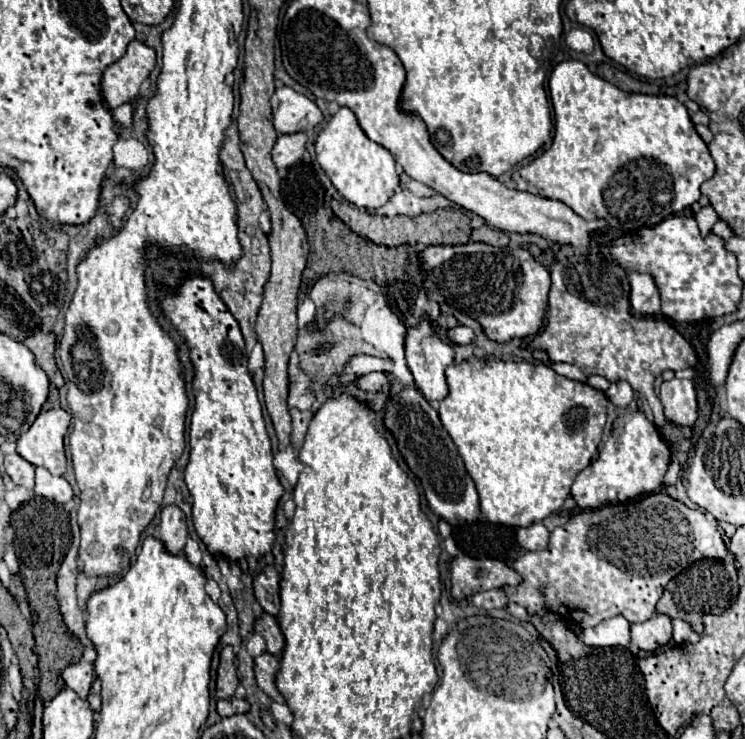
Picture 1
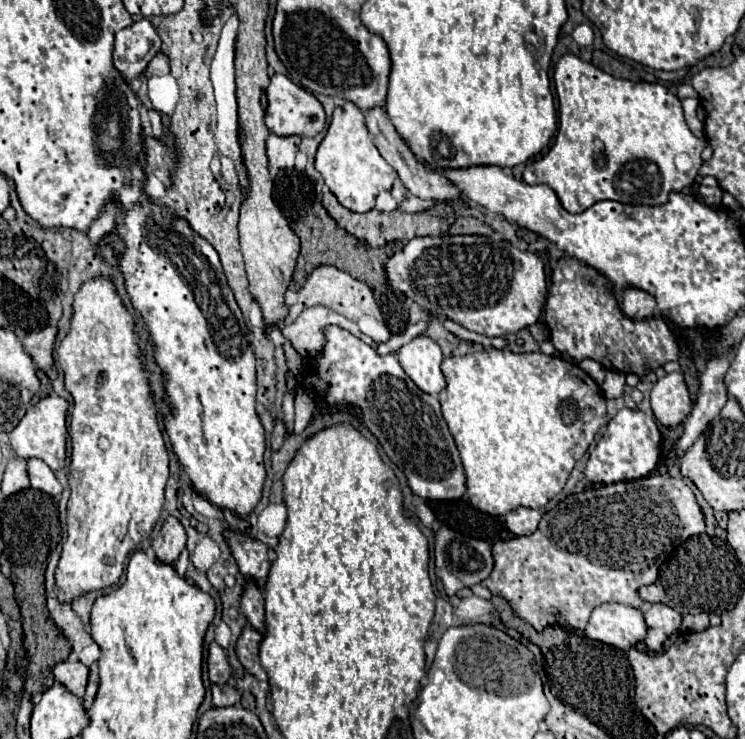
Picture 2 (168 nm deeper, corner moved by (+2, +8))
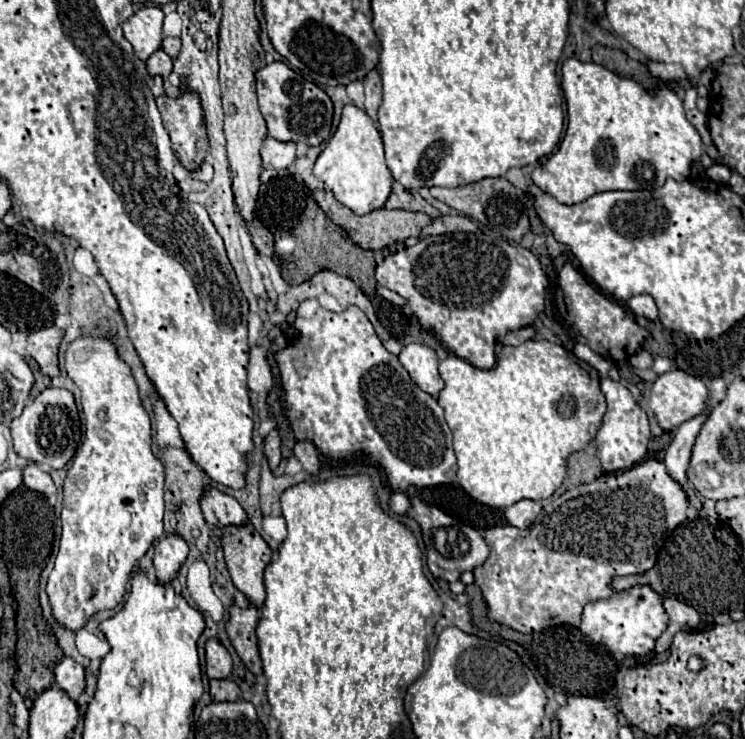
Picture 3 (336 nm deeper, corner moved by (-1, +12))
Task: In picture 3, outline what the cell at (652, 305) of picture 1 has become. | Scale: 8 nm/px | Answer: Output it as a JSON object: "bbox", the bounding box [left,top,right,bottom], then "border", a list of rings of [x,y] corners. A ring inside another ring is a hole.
{"bbox":[626,296,658,320],"border":[[[632,296],[626,304],[636,316],[644,316],[648,320],[658,318],[658,308],[656,308],[656,302],[652,296]]]}

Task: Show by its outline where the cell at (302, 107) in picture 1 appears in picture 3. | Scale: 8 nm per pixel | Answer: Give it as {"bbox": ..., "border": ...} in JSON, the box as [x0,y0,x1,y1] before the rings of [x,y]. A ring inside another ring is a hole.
{"bbox":[256,62,332,146],"border":[[[272,62],[256,72],[260,112],[268,124],[268,134],[282,142],[306,142],[318,146],[332,134],[332,102],[314,82],[304,80],[284,62]]]}

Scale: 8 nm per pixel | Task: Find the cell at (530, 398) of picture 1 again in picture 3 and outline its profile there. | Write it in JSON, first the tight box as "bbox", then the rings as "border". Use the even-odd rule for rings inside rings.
{"bbox":[438,340,606,510],"border":[[[526,340],[520,346],[502,346],[496,366],[490,370],[476,368],[468,360],[450,354],[440,362],[440,376],[446,386],[438,394],[438,402],[454,434],[458,482],[476,502],[490,508],[504,510],[522,498],[536,502],[550,498],[564,482],[568,456],[584,450],[590,440],[596,438],[606,414],[606,400],[596,368],[548,340]]]}

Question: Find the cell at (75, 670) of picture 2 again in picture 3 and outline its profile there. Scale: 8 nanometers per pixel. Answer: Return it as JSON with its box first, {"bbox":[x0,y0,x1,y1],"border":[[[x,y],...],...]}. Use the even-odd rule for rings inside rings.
{"bbox":[54,658,86,700],"border":[[[64,658],[64,660],[56,666],[54,674],[56,674],[56,684],[58,684],[64,692],[68,692],[68,696],[70,696],[72,700],[78,700],[80,694],[84,692],[84,686],[86,686],[82,664],[74,662],[72,658]]]}

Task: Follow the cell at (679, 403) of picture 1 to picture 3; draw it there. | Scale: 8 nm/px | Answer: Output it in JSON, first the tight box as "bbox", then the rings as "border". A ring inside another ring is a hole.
{"bbox":[648,370,708,430],"border":[[[670,370],[656,378],[648,406],[664,430],[678,428],[682,422],[700,414],[706,406],[708,388],[684,370]]]}

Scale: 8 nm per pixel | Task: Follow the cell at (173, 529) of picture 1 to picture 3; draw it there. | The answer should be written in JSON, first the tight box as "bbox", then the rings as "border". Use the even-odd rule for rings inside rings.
{"bbox":[154,532,188,584],"border":[[[172,532],[166,538],[162,538],[154,552],[154,568],[158,580],[164,584],[174,580],[180,566],[186,562],[186,556],[188,556],[188,544],[180,534]]]}

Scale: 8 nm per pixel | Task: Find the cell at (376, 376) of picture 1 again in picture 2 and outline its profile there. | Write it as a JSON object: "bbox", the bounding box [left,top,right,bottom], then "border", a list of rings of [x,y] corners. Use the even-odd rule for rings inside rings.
{"bbox":[303,326,465,500],"border":[[[327,326],[327,328],[323,328],[323,334],[325,334],[325,346],[317,358],[315,374],[305,376],[303,384],[309,384],[317,392],[321,392],[329,406],[349,404],[349,406],[361,408],[363,424],[379,440],[381,448],[391,458],[391,462],[401,468],[401,472],[407,478],[409,488],[417,496],[427,498],[427,500],[457,500],[457,498],[461,498],[465,492],[463,464],[461,464],[457,446],[453,442],[453,436],[443,420],[437,396],[421,392],[413,384],[413,380],[403,372],[403,368],[399,366],[395,356],[379,356],[375,348],[371,348],[363,340],[355,338],[351,332],[347,332],[339,326]]]}

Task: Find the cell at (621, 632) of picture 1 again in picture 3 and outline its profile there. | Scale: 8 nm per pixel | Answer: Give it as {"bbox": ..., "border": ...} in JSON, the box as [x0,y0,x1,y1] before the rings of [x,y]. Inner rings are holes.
{"bbox":[580,586,668,656],"border":[[[634,586],[630,590],[614,592],[606,600],[596,600],[584,606],[580,630],[596,644],[606,646],[614,654],[642,656],[654,650],[658,636],[668,626],[668,614],[662,606],[662,596],[658,596],[650,586]]]}

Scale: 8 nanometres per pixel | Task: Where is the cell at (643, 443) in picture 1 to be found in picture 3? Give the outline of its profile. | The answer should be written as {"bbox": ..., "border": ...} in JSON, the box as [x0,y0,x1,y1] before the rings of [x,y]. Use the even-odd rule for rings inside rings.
{"bbox":[596,378,652,472],"border":[[[610,378],[602,380],[602,394],[606,396],[608,410],[604,414],[604,424],[600,426],[596,434],[598,444],[598,460],[604,468],[604,472],[618,472],[628,470],[636,464],[640,464],[648,454],[648,442],[652,438],[650,434],[650,422],[646,412],[634,402],[632,394],[620,384]]]}

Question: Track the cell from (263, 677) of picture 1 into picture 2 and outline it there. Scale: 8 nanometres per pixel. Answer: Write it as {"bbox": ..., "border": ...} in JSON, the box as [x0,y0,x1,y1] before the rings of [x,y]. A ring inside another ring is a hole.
{"bbox":[235,624,267,680],"border":[[[247,624],[243,628],[239,640],[237,640],[235,652],[237,652],[237,658],[247,672],[251,672],[259,680],[267,680],[267,674],[259,664],[259,642],[261,642],[261,638],[263,638],[263,634],[257,632],[251,624]]]}

